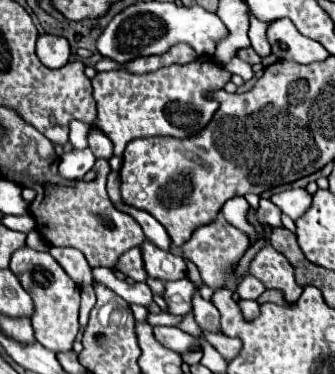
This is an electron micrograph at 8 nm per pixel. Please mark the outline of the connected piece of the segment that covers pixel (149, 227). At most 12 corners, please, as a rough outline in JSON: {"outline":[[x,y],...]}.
{"outline":[[114,204],[134,216],[144,236],[162,250],[170,250],[166,228],[148,212],[128,204]]}

